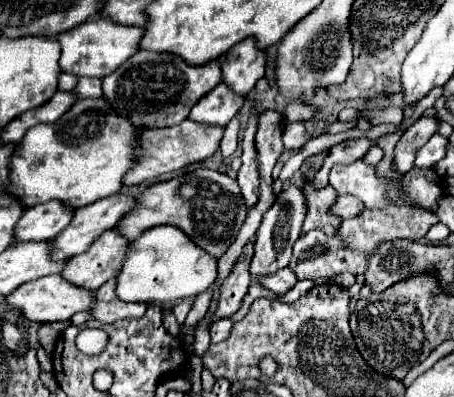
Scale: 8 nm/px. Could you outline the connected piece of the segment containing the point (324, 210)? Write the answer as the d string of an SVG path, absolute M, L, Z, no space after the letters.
M306 178L304 182L304 196L306 196L306 206L308 206L308 212L306 212L306 220L302 224L302 232L310 232L310 230L324 230L326 234L336 234L338 226L340 226L340 218L334 218L328 214L328 208L336 202L338 194L330 188L330 186L324 186L324 188L314 188L312 184L314 180Z

